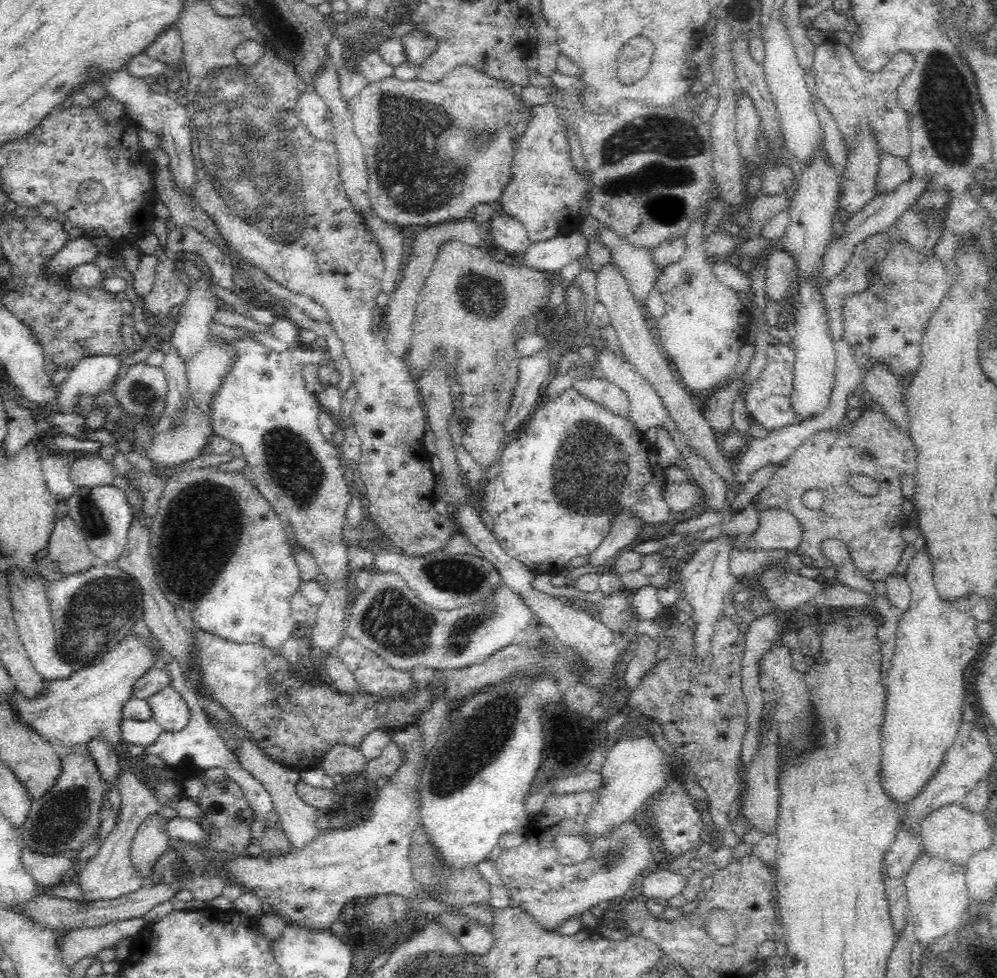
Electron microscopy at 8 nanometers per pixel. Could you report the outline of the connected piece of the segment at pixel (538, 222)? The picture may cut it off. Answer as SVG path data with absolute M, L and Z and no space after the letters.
M545 103L533 106L531 110L526 132L513 142L511 175L498 202L508 216L524 225L528 238L537 243L577 230L583 222L580 202L593 185L589 170L582 175L573 166L566 130L553 106Z

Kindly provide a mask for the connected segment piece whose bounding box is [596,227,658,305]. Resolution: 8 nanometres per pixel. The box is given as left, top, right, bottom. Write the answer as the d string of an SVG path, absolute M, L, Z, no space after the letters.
M608 227L602 228L596 238L601 245L610 249L610 262L623 274L635 299L644 305L657 279L658 266L653 261L651 249L632 245Z

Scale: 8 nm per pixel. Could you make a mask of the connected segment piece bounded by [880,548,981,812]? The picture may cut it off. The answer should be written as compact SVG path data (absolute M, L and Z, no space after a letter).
M927 548L924 552L916 552L905 572L906 580L911 588L910 609L899 616L896 624L896 650L891 660L891 666L885 672L885 713L881 728L881 785L884 792L898 803L900 810L912 801L916 794L926 786L926 783L940 768L946 751L956 740L956 734L961 727L962 710L964 706L964 685L962 674L968 662L976 656L980 648L980 638L976 635L978 621L972 616L974 599L970 596L958 600L942 600L937 593L933 566L929 559Z

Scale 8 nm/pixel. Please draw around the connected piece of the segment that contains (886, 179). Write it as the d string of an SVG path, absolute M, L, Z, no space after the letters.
M884 154L879 156L879 171L875 180L875 194L884 194L896 190L902 182L910 179L911 168L908 159Z

